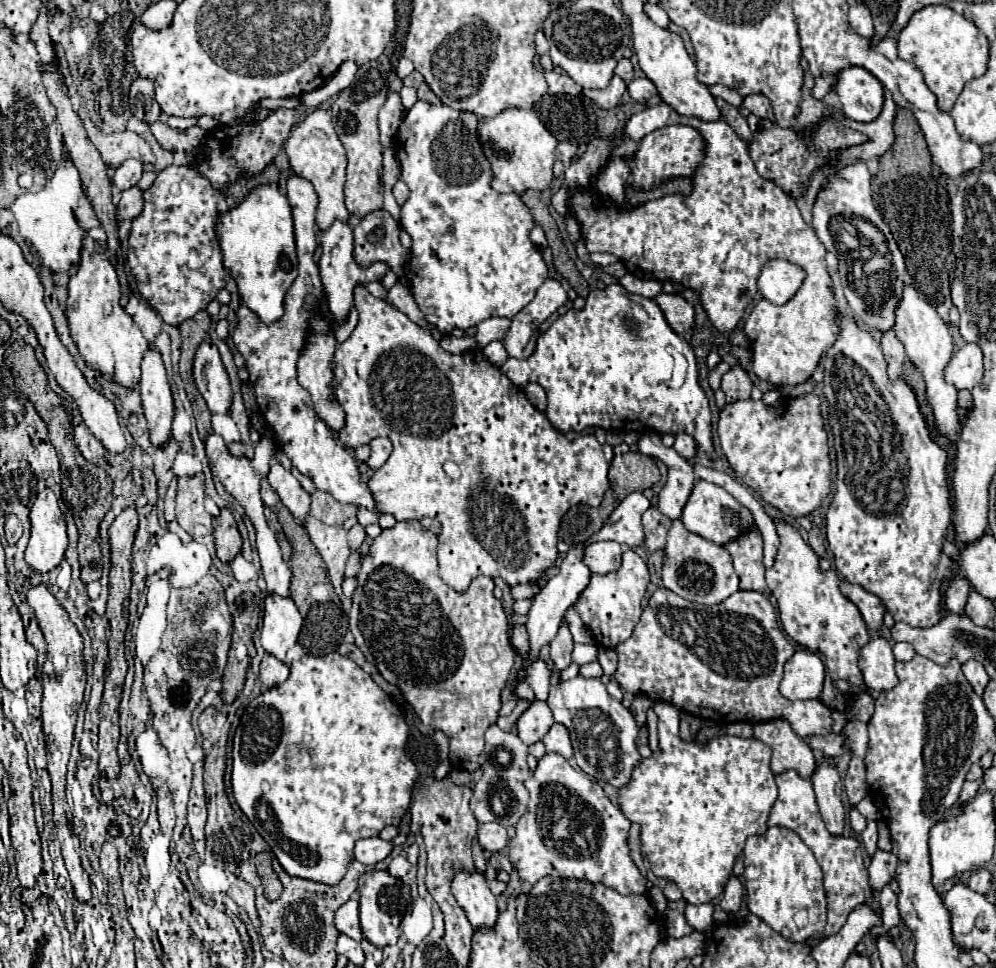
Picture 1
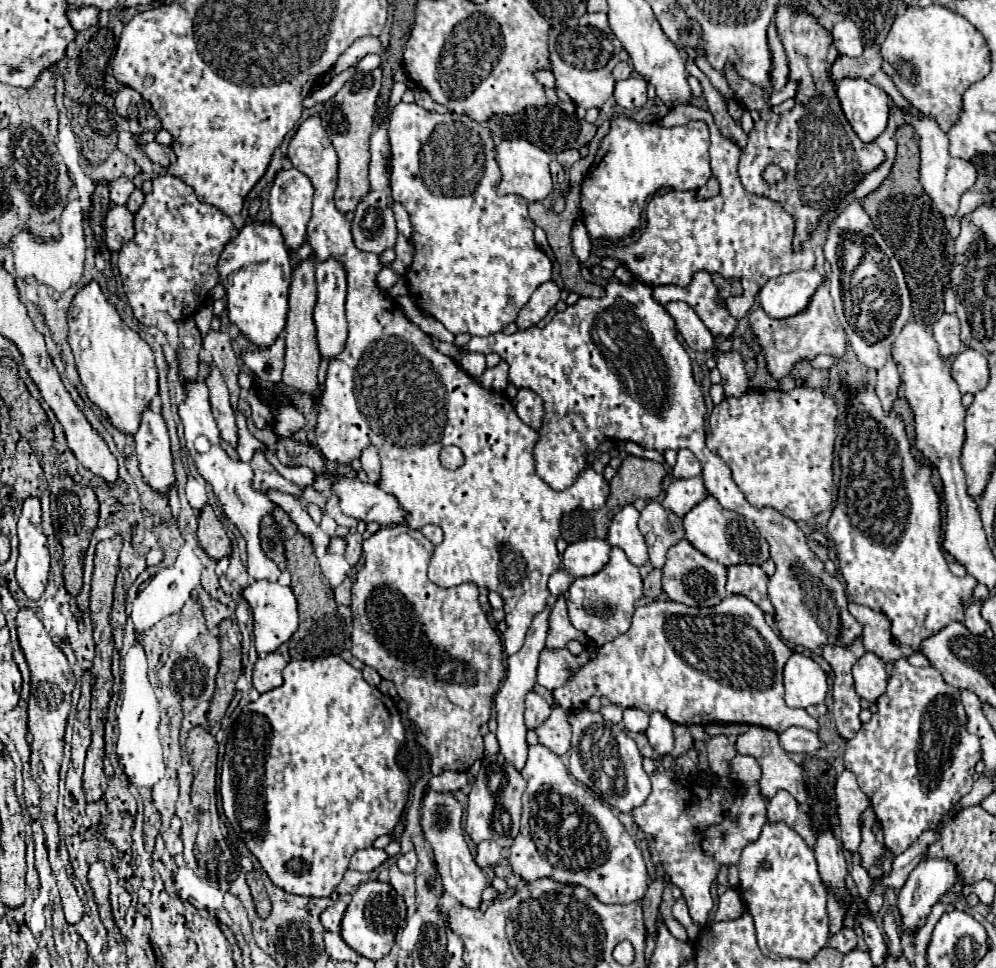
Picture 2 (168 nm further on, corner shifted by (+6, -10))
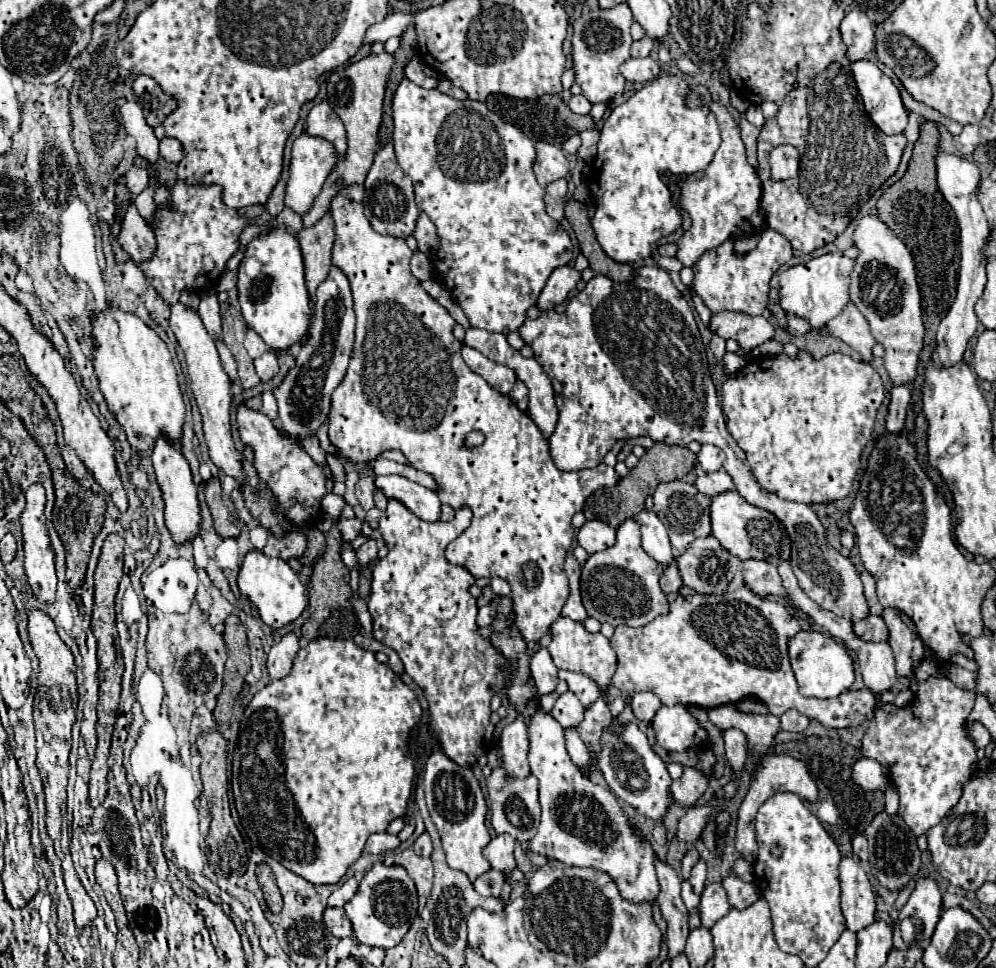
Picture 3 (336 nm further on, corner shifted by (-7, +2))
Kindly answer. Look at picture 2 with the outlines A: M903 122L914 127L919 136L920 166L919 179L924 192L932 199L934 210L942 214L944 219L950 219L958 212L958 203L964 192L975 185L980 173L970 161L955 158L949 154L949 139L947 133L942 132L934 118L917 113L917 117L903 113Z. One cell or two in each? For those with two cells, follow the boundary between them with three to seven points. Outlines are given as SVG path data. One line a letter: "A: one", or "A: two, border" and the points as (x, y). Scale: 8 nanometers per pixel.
A: one

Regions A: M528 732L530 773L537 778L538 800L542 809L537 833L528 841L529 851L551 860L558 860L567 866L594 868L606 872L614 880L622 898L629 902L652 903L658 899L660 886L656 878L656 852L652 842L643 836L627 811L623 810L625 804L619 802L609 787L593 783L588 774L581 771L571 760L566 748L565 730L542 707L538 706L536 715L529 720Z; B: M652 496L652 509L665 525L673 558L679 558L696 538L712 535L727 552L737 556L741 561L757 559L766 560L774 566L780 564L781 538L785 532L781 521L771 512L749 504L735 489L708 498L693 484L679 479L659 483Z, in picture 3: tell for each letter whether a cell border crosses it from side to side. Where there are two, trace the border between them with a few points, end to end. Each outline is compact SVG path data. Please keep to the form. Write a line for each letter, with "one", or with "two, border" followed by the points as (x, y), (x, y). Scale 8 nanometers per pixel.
A: one
B: two, border (710, 498), (708, 515), (711, 534)

